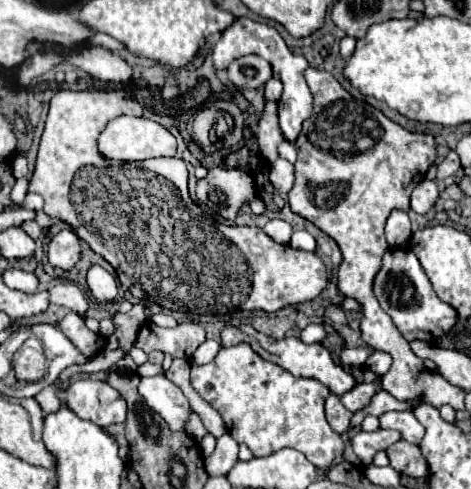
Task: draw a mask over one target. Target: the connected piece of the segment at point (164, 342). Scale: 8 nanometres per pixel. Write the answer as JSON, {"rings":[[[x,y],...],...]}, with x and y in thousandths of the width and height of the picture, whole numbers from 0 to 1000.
{"rings":[[[312,656],[299,673],[287,706],[299,710],[308,722],[338,714],[367,730],[401,734],[435,693],[439,693],[435,673],[414,661],[380,661],[367,673],[346,673],[346,669]]]}

